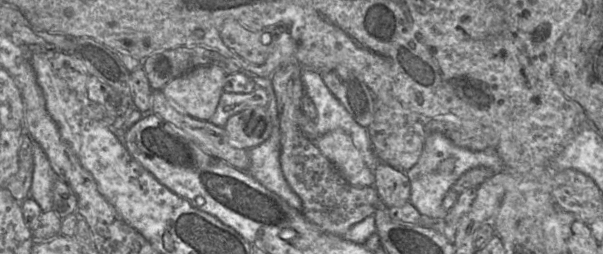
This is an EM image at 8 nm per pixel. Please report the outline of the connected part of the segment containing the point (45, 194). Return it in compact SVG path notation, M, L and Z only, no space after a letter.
M33 142L32 148L34 171L30 197L34 199L43 212L53 210L52 187L57 176L42 147Z

